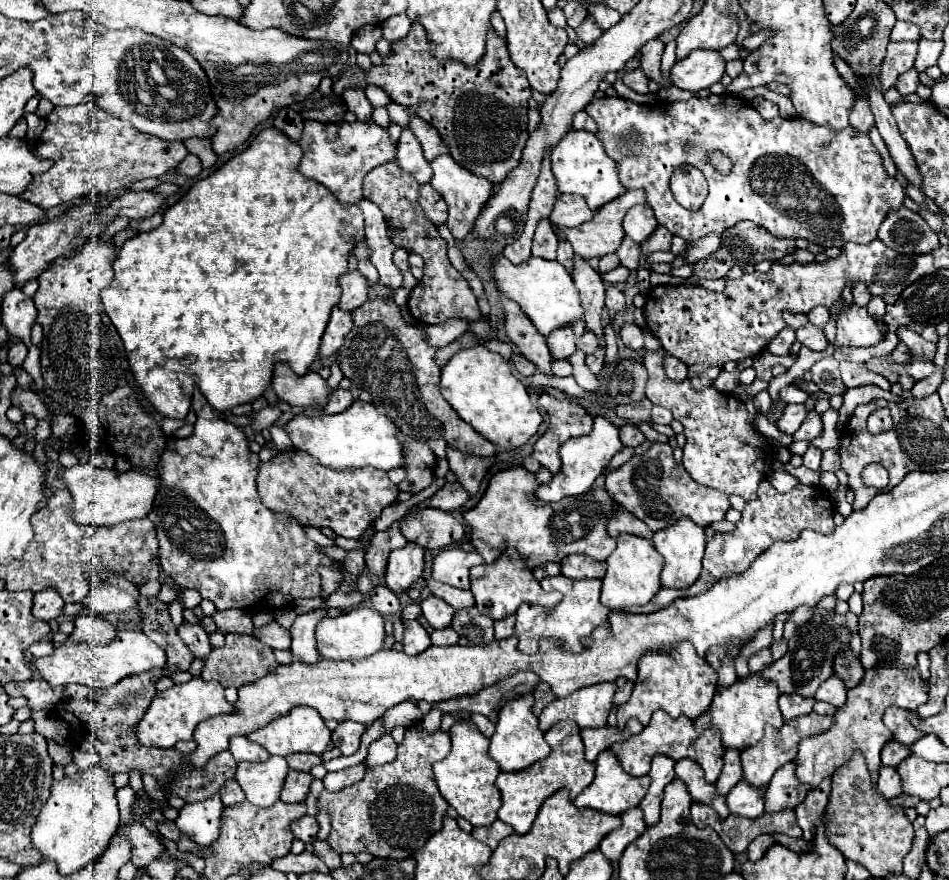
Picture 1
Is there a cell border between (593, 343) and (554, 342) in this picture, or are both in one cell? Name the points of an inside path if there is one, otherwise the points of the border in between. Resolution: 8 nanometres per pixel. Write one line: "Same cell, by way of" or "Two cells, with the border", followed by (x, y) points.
Two cells, with the border (579, 349), (577, 347), (577, 343), (581, 341), (581, 337), (587, 332), (587, 330)

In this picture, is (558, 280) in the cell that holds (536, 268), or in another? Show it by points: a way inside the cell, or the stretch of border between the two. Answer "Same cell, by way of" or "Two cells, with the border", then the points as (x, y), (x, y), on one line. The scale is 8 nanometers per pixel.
Same cell, by way of (544, 279)

